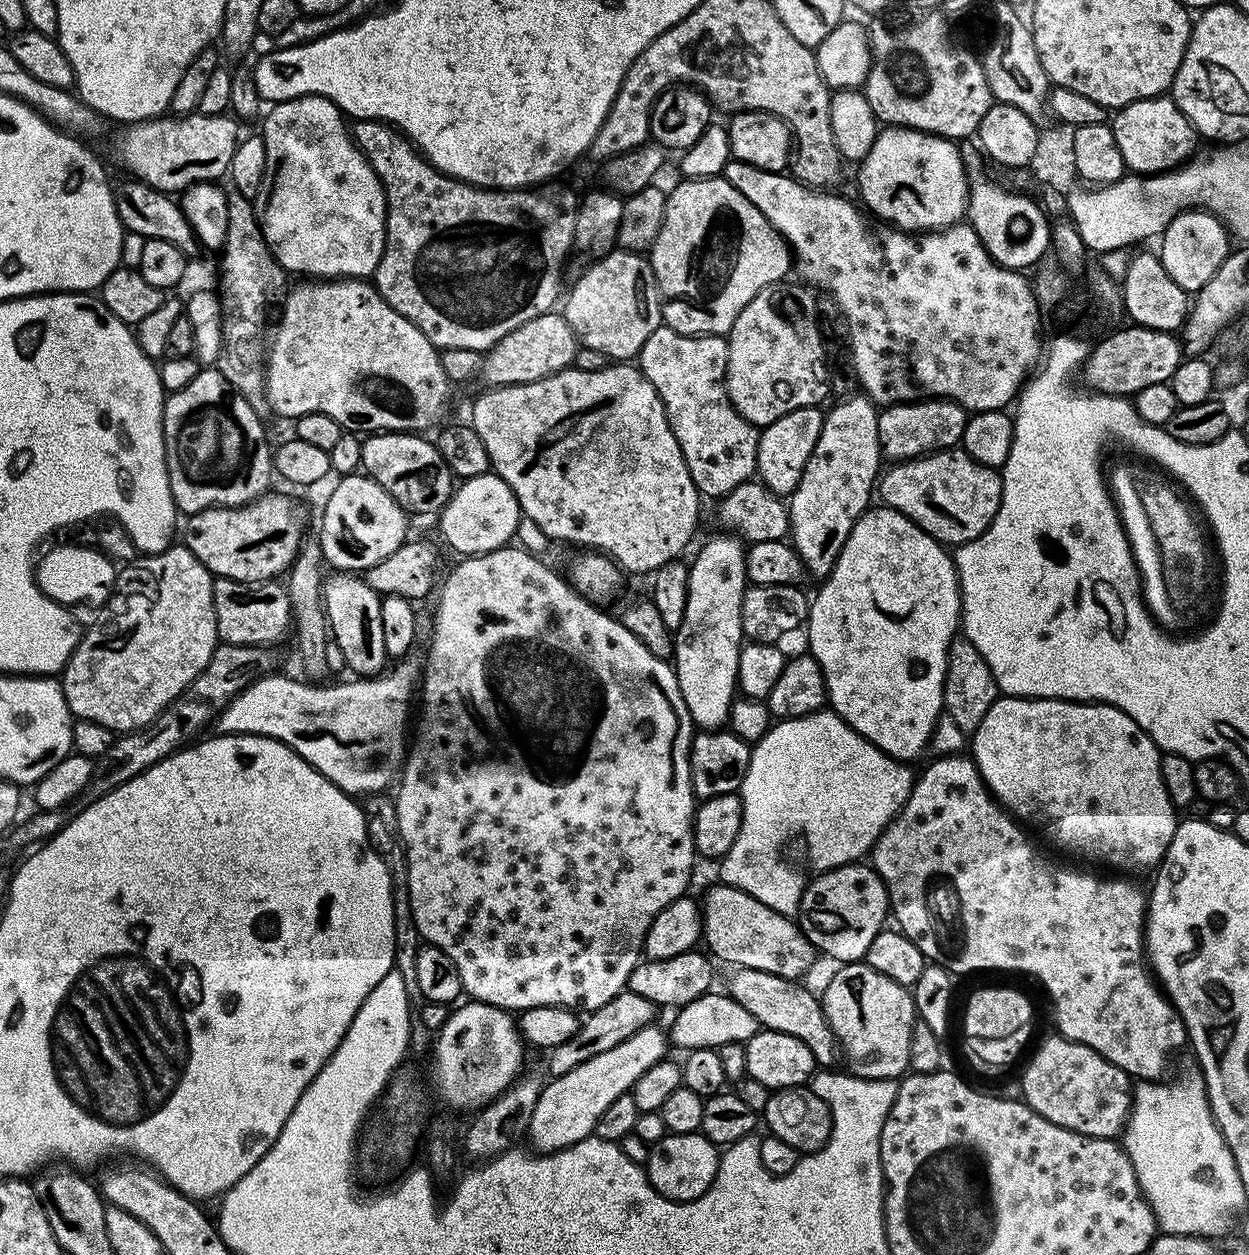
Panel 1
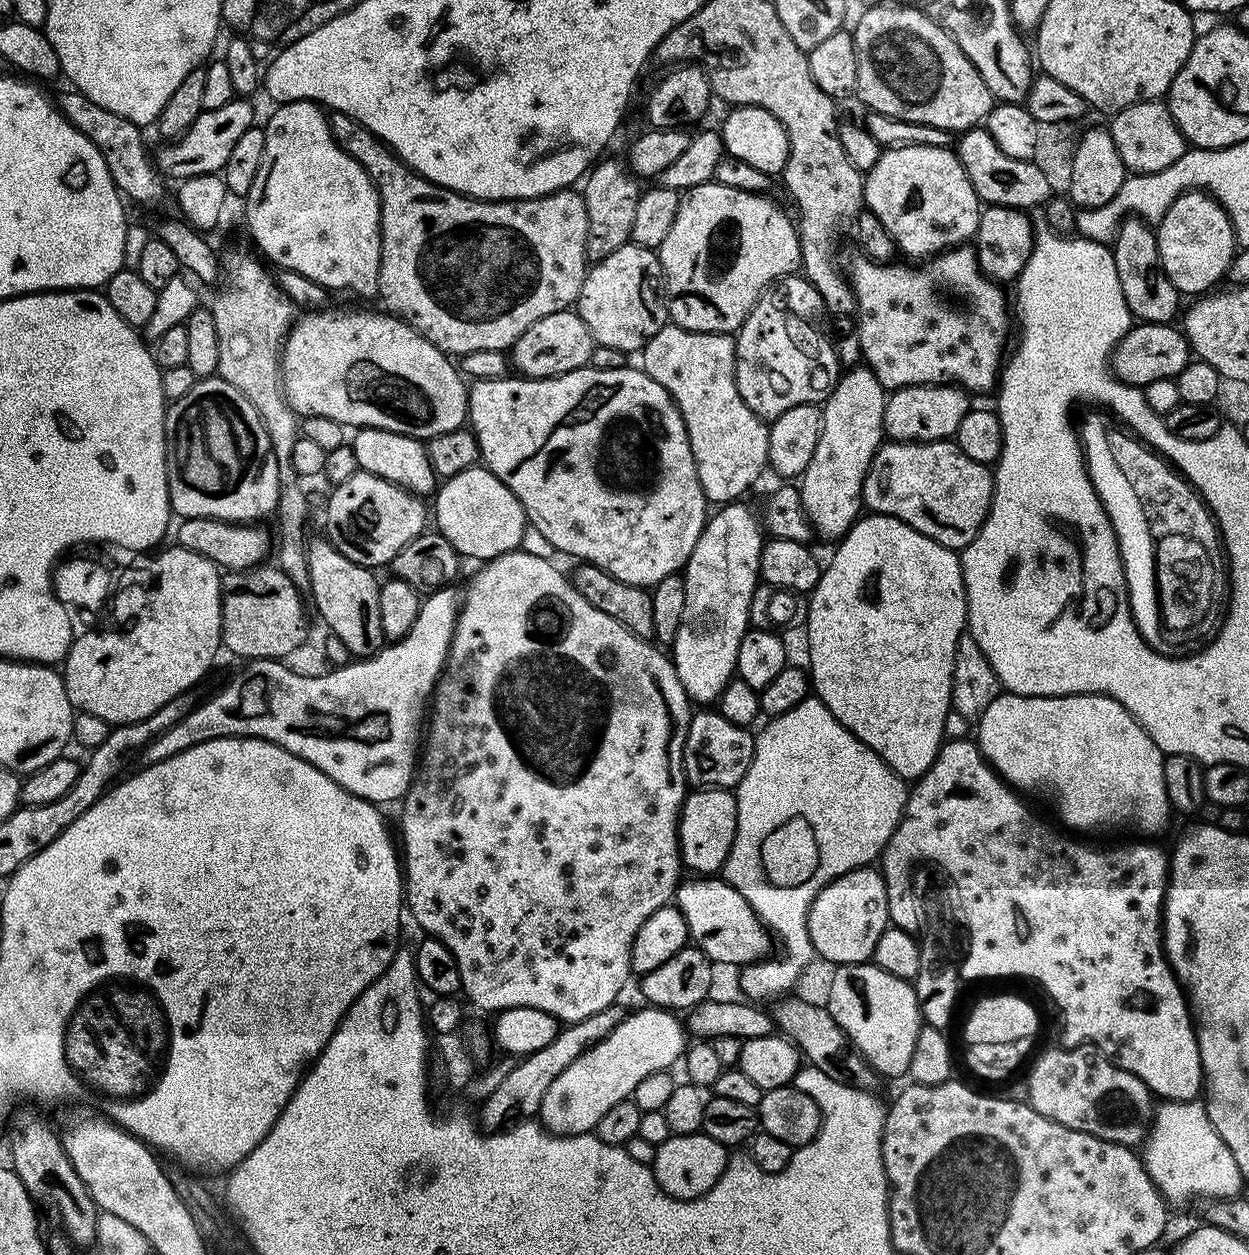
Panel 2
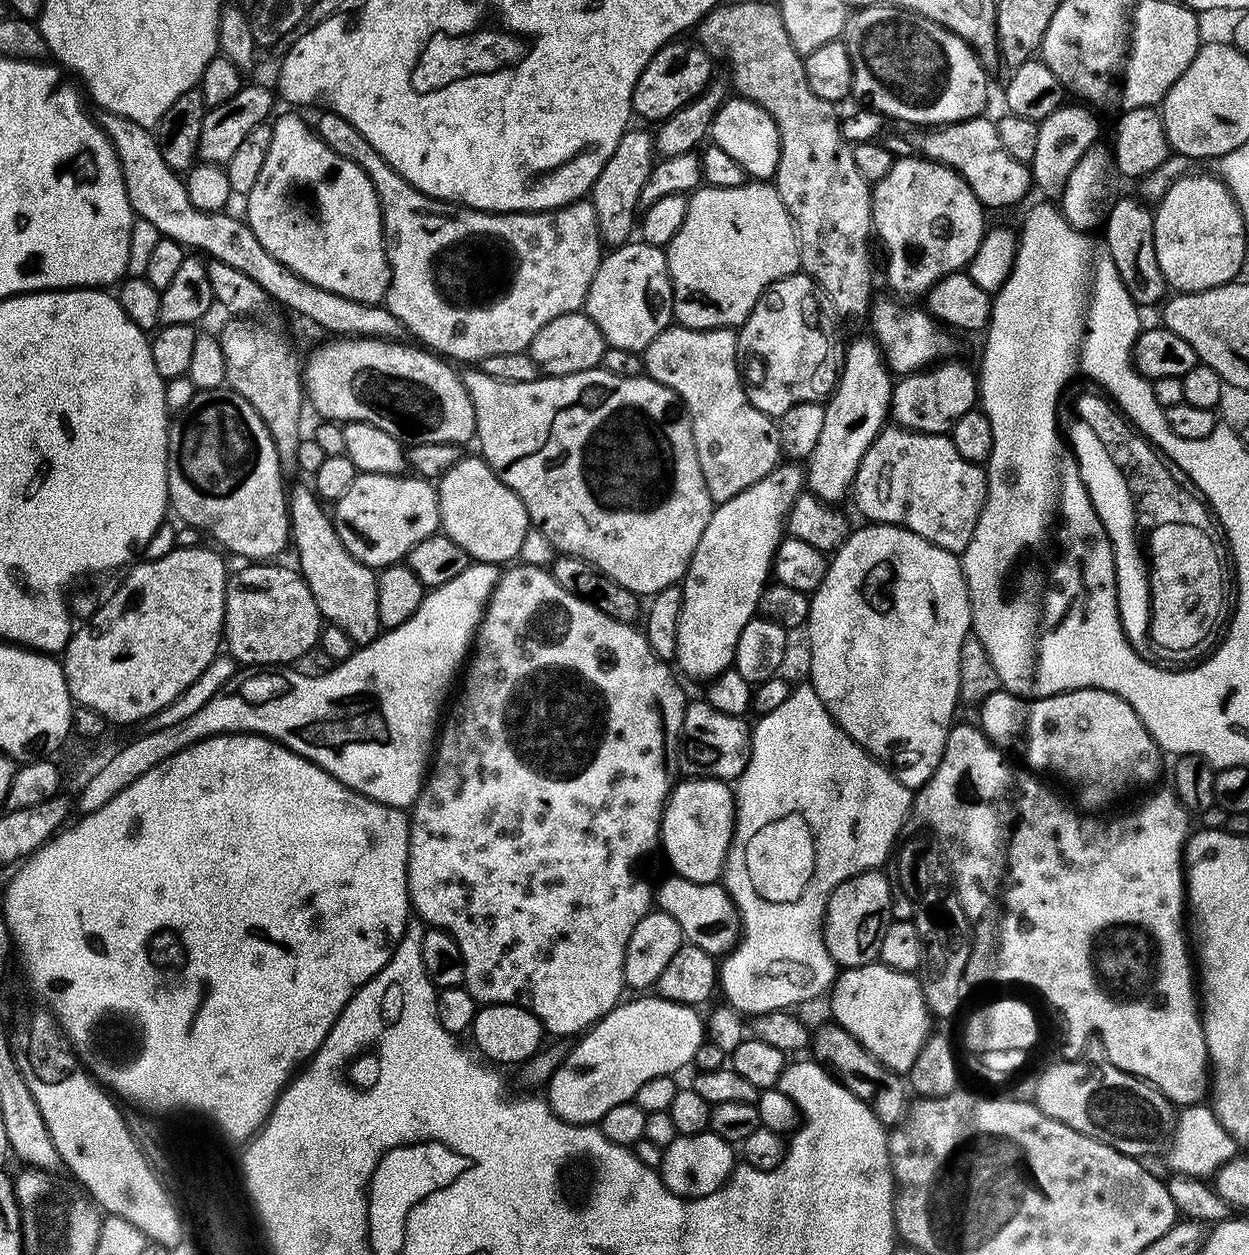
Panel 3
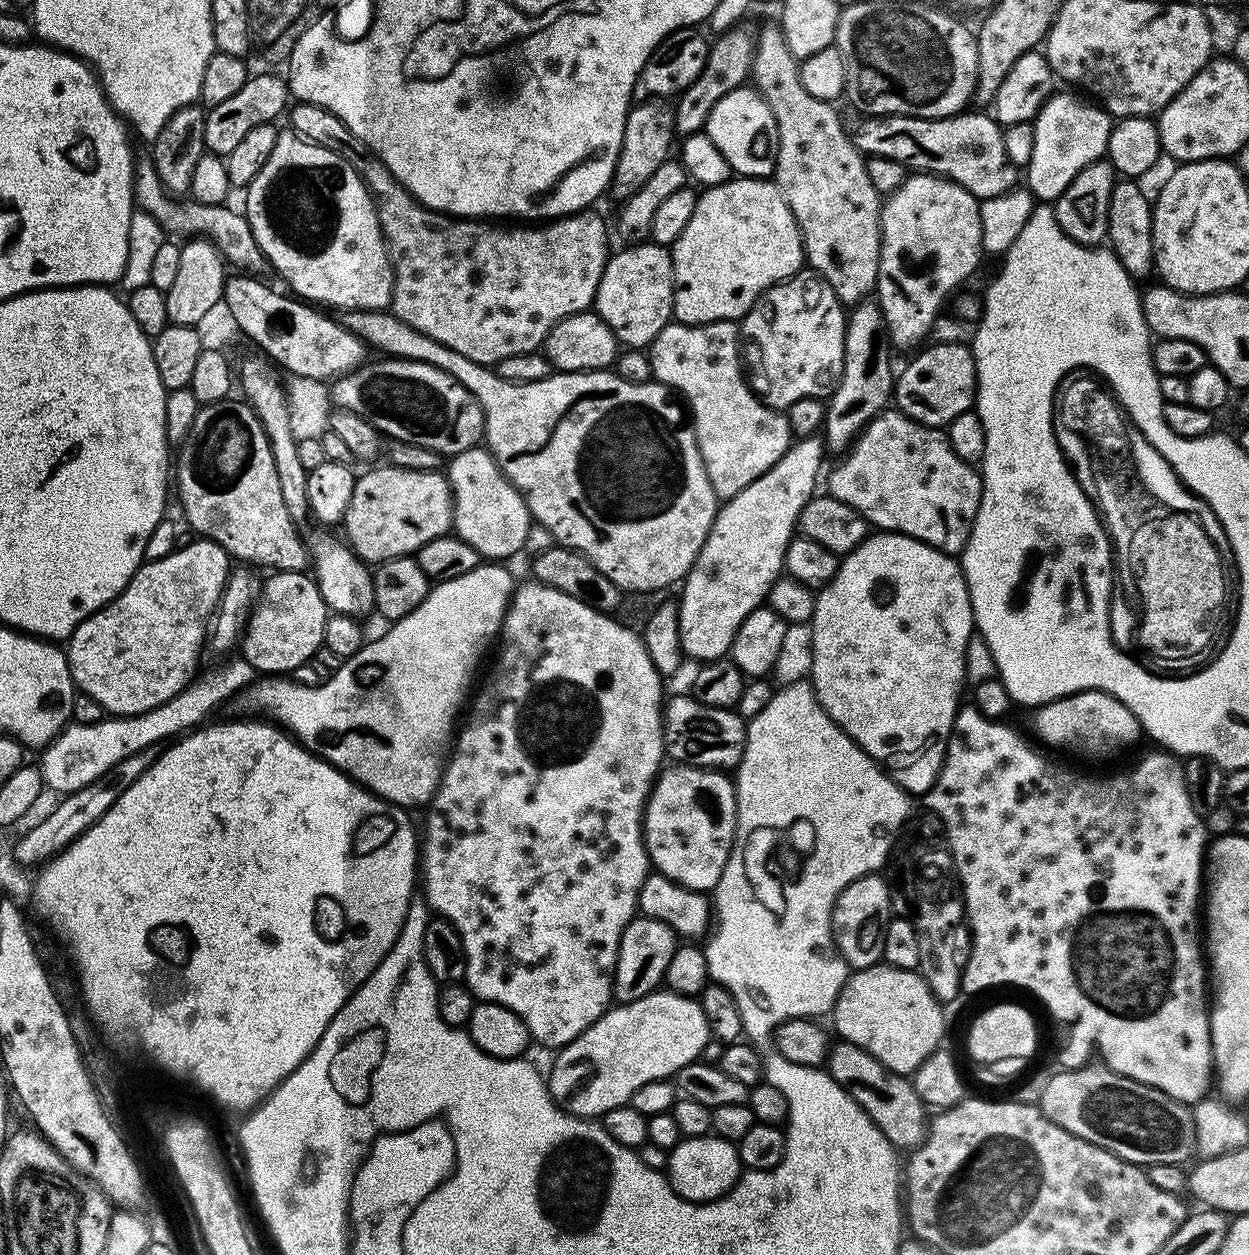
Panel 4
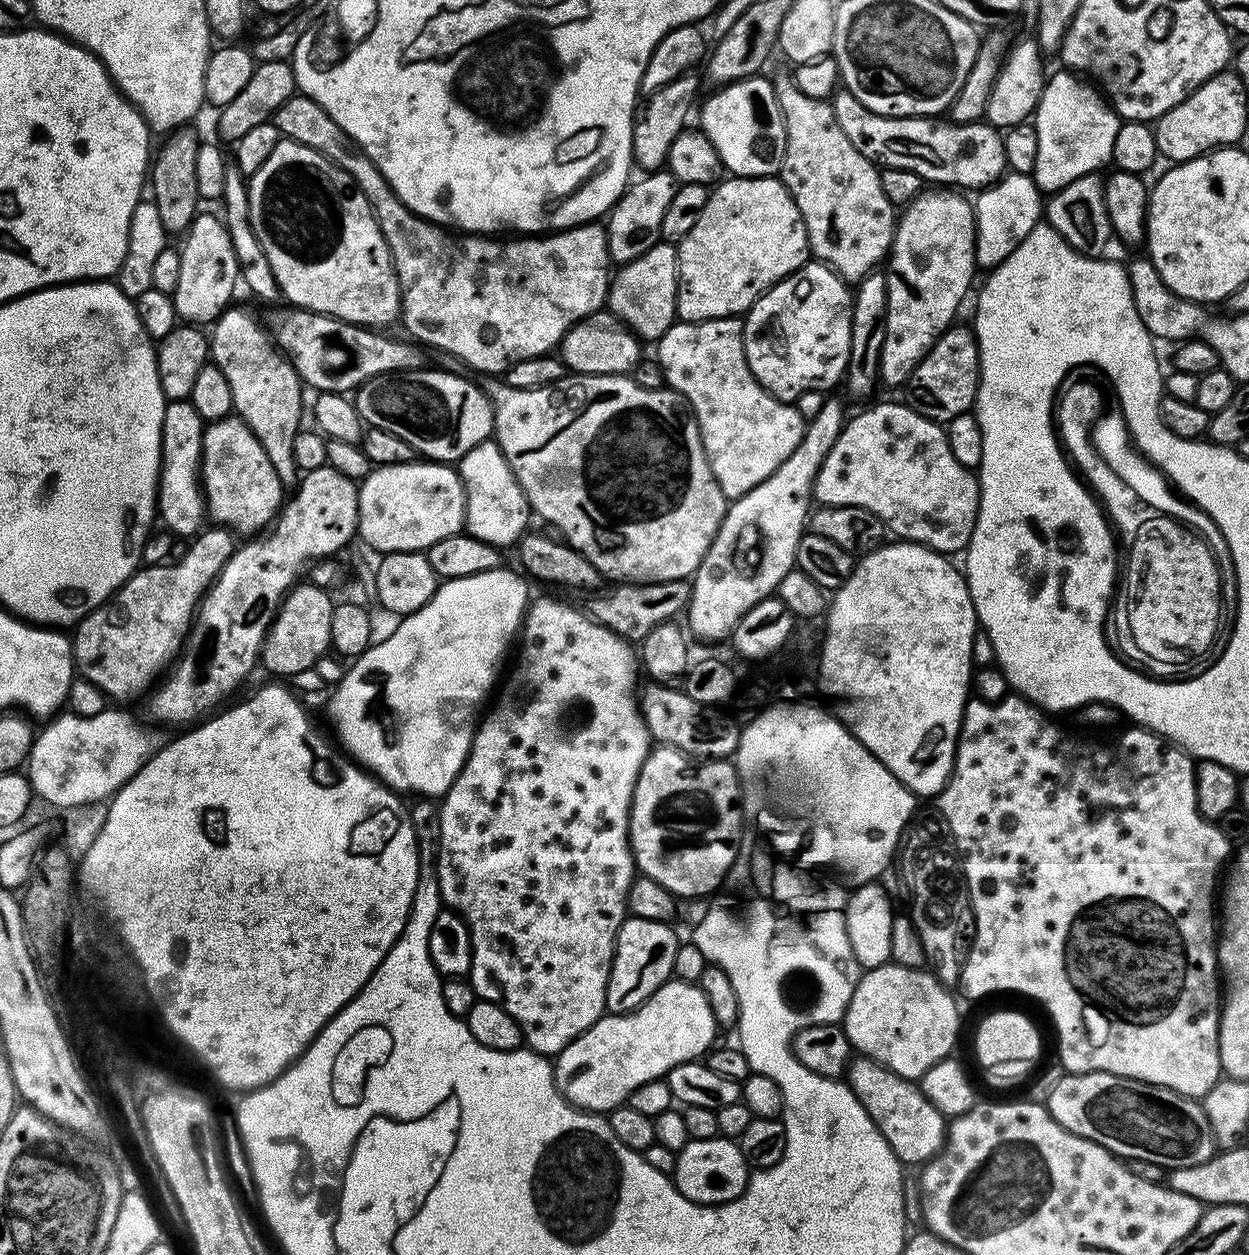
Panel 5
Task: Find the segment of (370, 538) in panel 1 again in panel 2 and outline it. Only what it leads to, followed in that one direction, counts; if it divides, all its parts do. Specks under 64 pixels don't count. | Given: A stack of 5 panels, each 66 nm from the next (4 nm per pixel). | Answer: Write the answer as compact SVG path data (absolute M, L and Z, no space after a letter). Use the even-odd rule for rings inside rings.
M356 470L353 473L333 490L328 500L326 536L350 562L377 570L383 564L391 565L411 540L422 535L430 512L424 509L425 501L421 497L401 484L369 472Z

